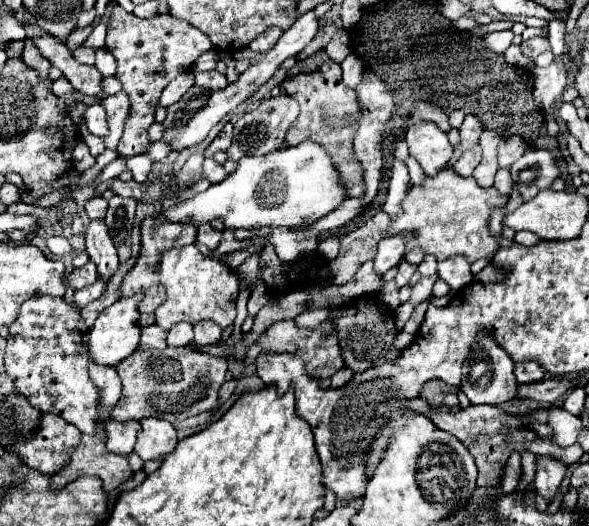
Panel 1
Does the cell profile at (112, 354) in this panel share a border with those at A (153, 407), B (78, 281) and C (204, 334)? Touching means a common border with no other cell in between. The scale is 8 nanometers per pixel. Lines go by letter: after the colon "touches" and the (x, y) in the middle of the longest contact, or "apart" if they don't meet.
A: touches (124, 358)
B: apart
C: apart

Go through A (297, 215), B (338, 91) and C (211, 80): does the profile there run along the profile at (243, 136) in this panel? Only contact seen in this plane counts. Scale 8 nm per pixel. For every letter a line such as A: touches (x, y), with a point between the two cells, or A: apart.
A: touches (260, 155)
B: touches (297, 115)
C: apart

